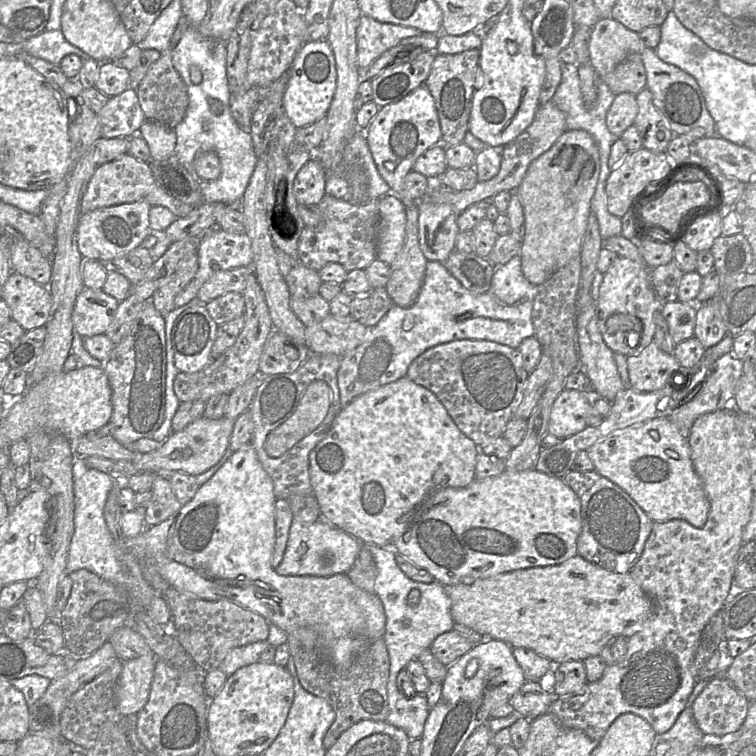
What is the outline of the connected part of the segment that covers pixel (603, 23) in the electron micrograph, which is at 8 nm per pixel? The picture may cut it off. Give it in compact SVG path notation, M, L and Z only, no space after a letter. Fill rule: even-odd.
M600 18L592 28L589 41L590 63L598 75L606 75L614 70L632 53L641 53L645 48L639 33L627 29L613 18Z

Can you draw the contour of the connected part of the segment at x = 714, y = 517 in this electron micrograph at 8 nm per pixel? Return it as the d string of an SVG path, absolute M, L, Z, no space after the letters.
M730 399L725 408L698 417L688 436L692 464L710 504L706 524L696 528L682 519L653 523L641 558L630 571L634 581L650 598L652 613L641 629L628 638L628 650L622 662L608 665L602 677L588 682L581 693L559 696L551 703L548 712L556 715L564 727L581 730L589 738L600 741L618 716L633 713L644 718L657 734L663 734L672 728L685 709L697 683L691 664L700 634L711 617L722 608L731 589L743 530L750 519L755 494L747 453L735 424L735 413L739 410L733 405L734 399Z

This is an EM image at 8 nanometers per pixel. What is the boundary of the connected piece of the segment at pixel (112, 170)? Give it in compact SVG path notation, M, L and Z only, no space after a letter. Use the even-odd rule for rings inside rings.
M129 153L117 159L99 165L91 177L86 192L82 197L81 214L91 212L102 207L120 205L145 200L151 206L163 206L169 209L176 217L187 216L194 207L182 203L176 198L169 198L156 184L150 166L145 161L140 161Z

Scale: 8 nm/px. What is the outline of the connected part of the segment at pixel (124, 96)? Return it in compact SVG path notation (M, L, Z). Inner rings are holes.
M132 87L109 97L106 105L96 115L104 138L130 138L139 133L146 119Z

